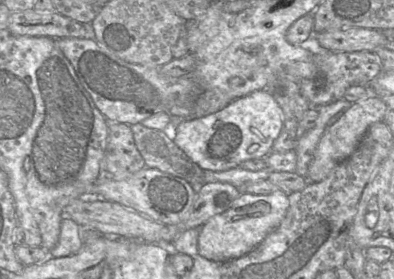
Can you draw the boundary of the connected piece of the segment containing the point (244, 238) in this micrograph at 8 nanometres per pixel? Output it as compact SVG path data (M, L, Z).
M284 191L268 195L242 192L230 207L204 223L199 229L198 252L208 260L223 263L239 258L257 247L284 219L289 207L289 196Z

